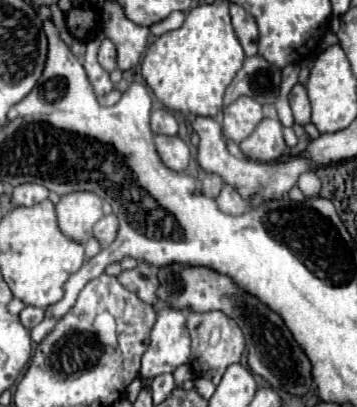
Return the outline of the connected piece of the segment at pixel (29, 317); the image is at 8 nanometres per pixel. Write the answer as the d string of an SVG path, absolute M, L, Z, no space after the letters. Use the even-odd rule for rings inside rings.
M25 306L21 312L19 312L19 320L21 324L31 330L33 326L37 326L45 316L45 310L43 308L33 308L33 306Z

